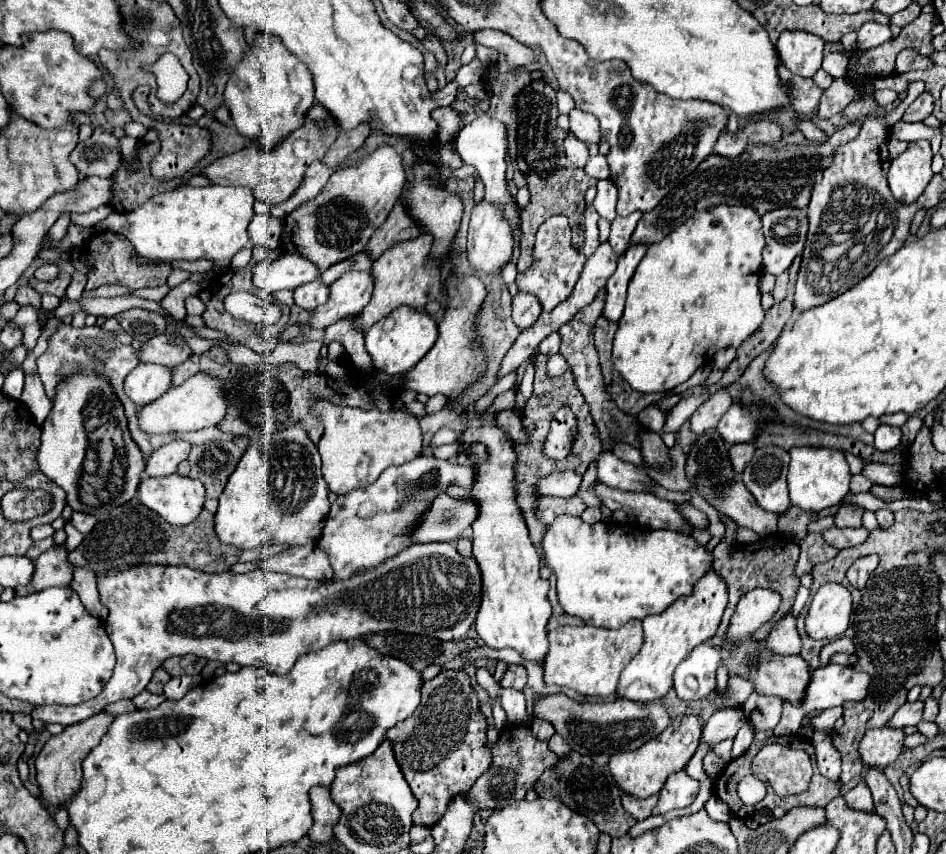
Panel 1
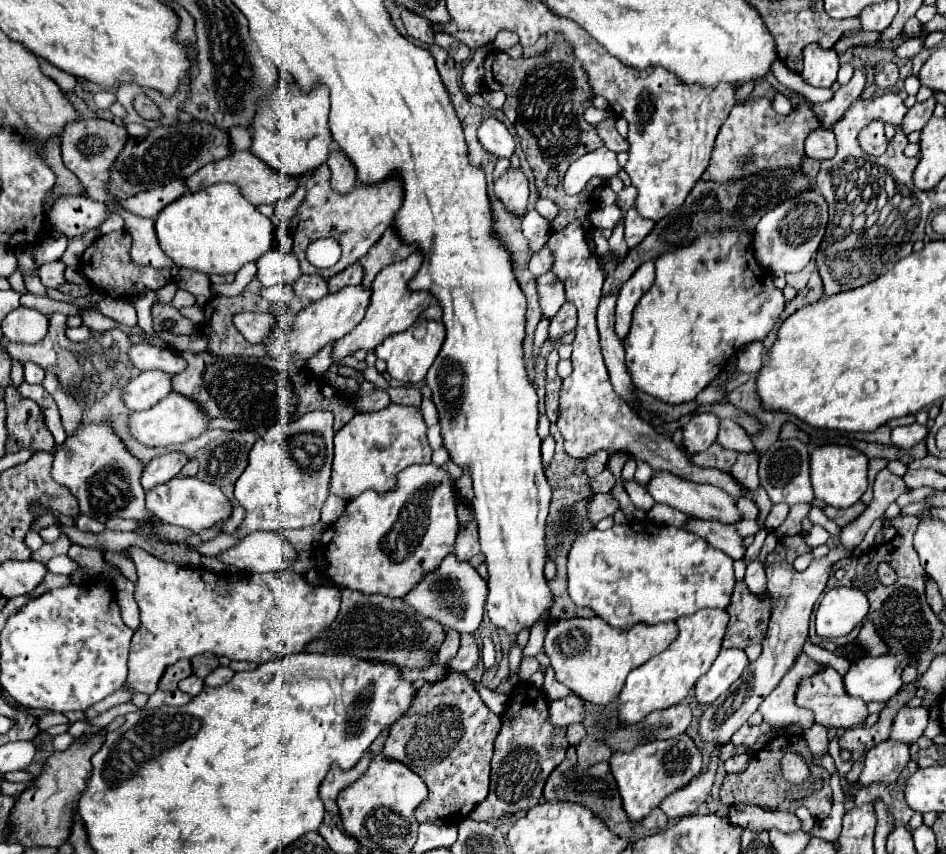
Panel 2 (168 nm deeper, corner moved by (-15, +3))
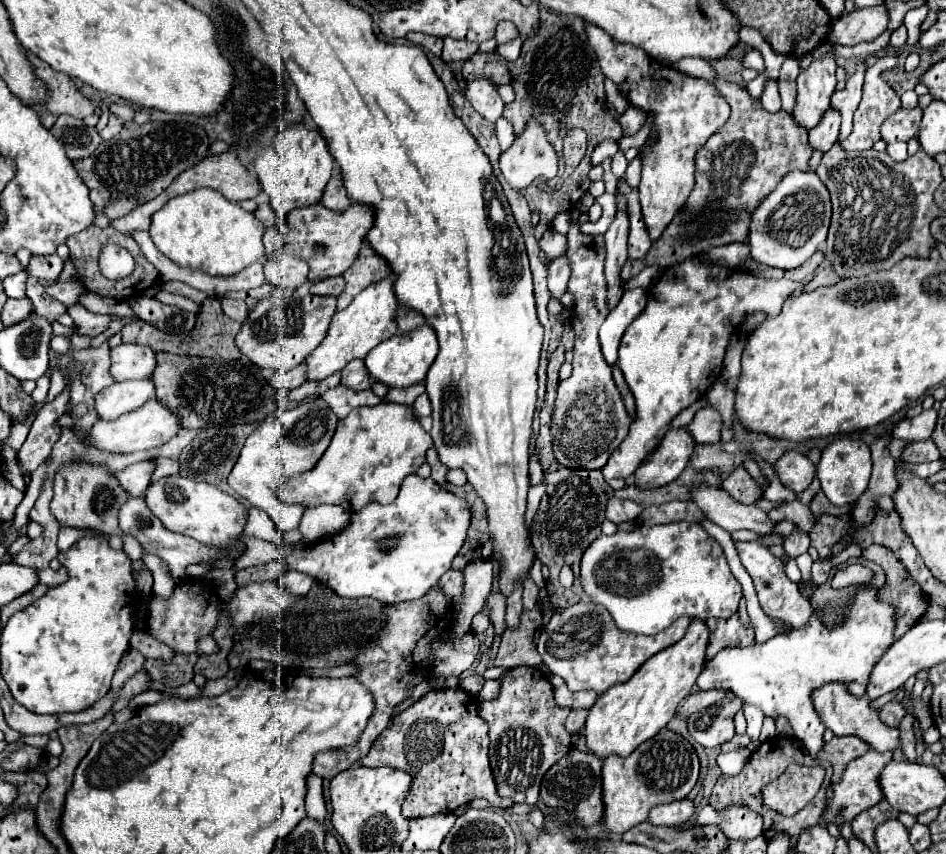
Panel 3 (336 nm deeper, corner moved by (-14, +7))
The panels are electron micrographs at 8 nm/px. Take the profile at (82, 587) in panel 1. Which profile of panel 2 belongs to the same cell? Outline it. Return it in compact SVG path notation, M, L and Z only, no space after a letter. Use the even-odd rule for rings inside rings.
M59 556L59 558L53 558L49 564L47 564L47 570L53 572L53 574L71 574L75 572L79 566L69 558L69 556Z

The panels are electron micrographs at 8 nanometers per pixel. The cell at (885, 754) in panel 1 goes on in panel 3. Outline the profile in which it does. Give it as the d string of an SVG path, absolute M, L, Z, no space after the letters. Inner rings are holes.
M868 750L864 756L852 760L844 770L842 780L832 786L834 788L834 798L832 798L832 804L824 810L822 818L840 826L846 820L852 820L862 810L878 804L882 800L882 786L878 786L878 774L882 772L882 766L886 766L890 762L892 762L892 752L890 754L878 754L876 750Z

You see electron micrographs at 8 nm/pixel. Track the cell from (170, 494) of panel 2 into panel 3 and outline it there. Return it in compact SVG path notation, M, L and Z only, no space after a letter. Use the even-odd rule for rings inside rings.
M166 476L158 482L152 482L146 490L146 504L152 514L160 518L160 522L178 534L192 536L198 542L216 544L224 548L244 548L244 544L236 542L236 536L242 534L242 526L246 522L246 508L232 496L220 492L218 488L206 482L194 482L182 476Z

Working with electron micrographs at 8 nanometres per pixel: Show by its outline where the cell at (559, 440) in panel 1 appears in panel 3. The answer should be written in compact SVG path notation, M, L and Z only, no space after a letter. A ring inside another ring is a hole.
M578 210L570 212L570 230L566 234L570 260L570 280L568 292L574 296L572 304L572 328L576 332L574 342L574 372L570 378L560 380L556 406L552 414L550 432L554 438L554 456L566 468L602 468L610 454L626 438L632 418L628 416L620 392L612 380L612 366L602 358L602 348L598 346L598 328L608 316L606 308L606 282L604 282L604 260L606 256L604 236L586 236L580 232Z

